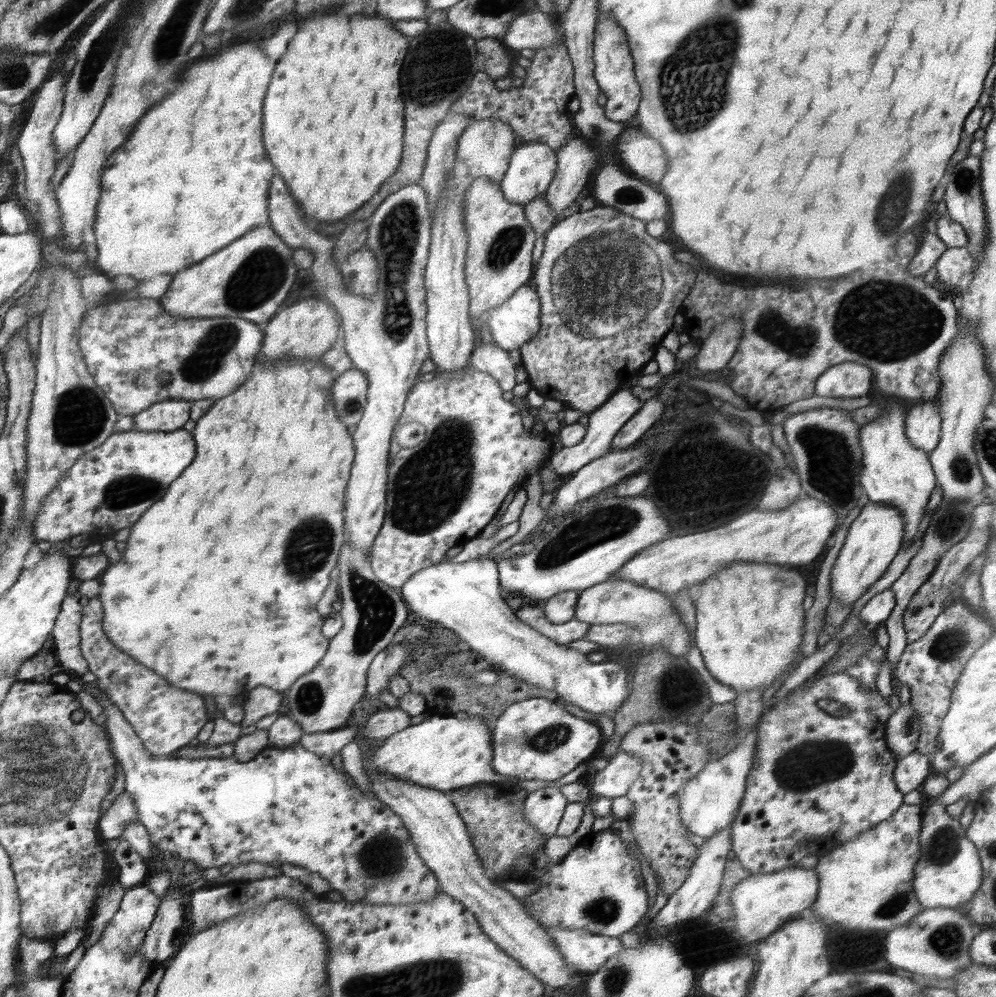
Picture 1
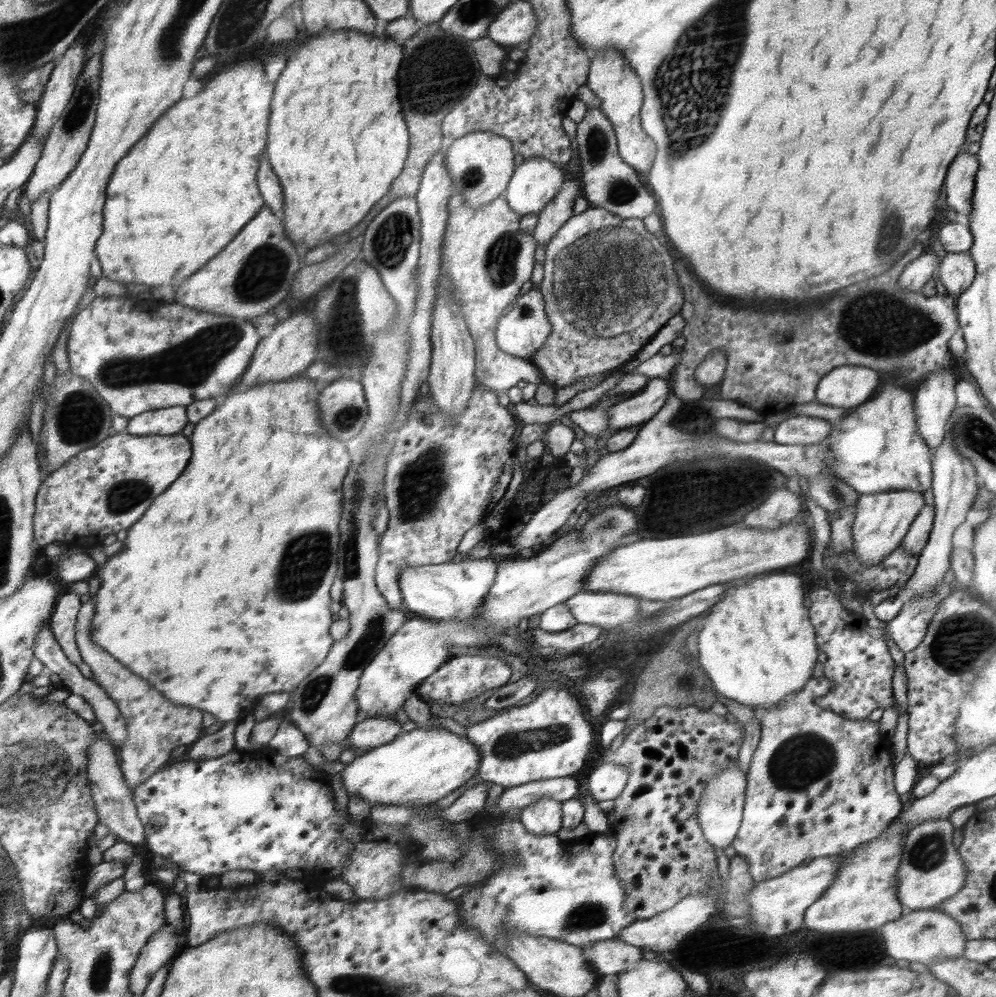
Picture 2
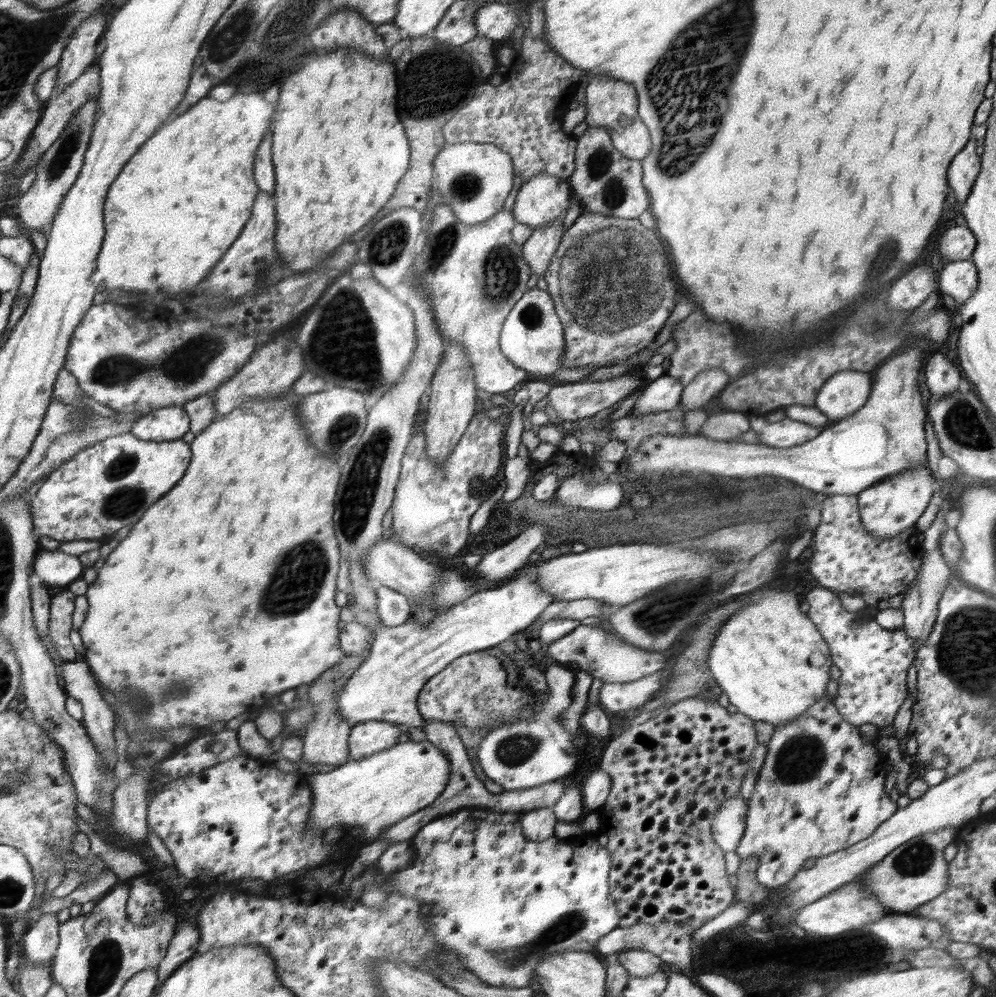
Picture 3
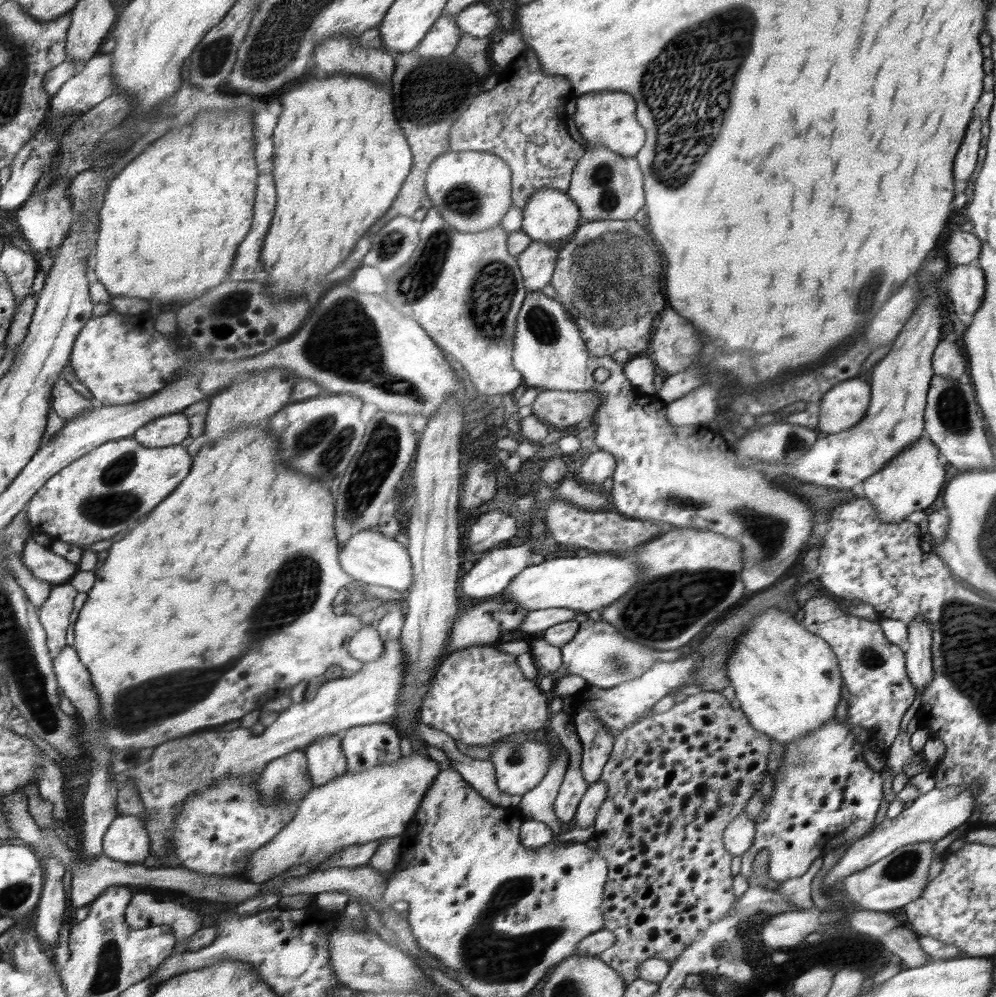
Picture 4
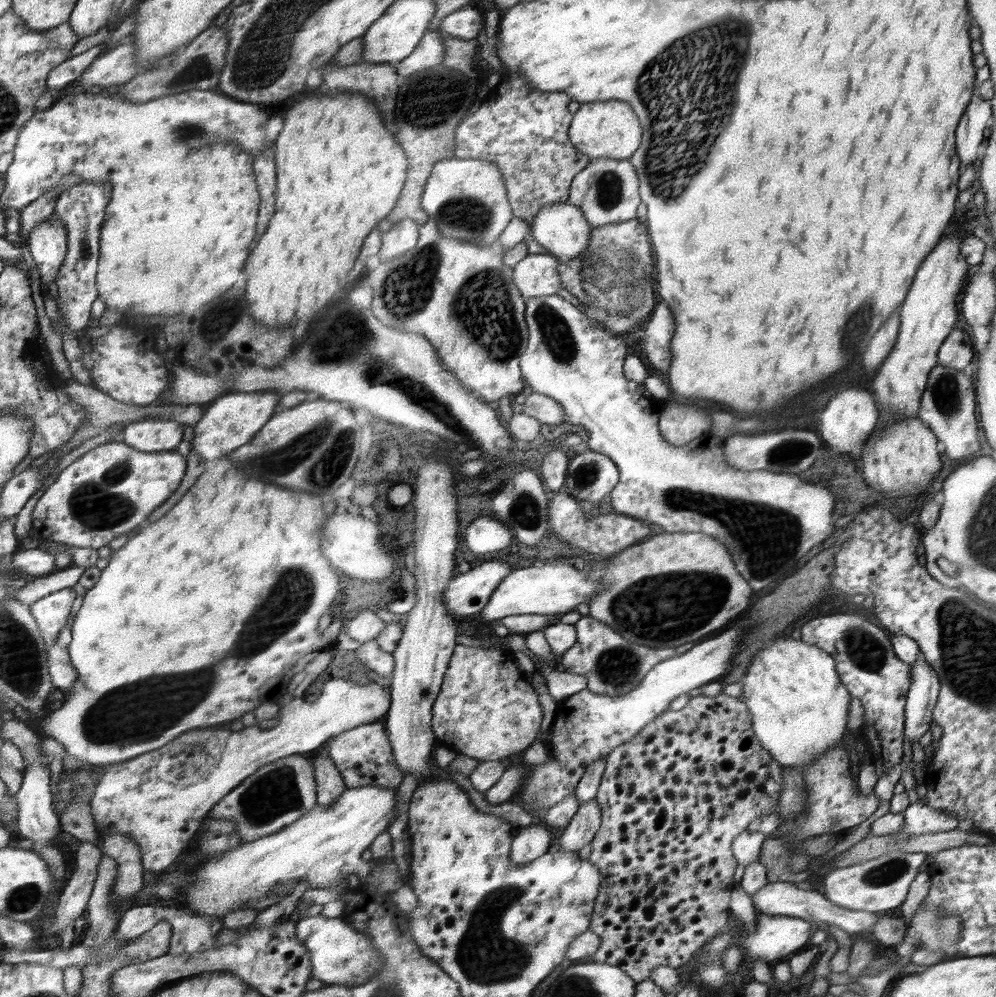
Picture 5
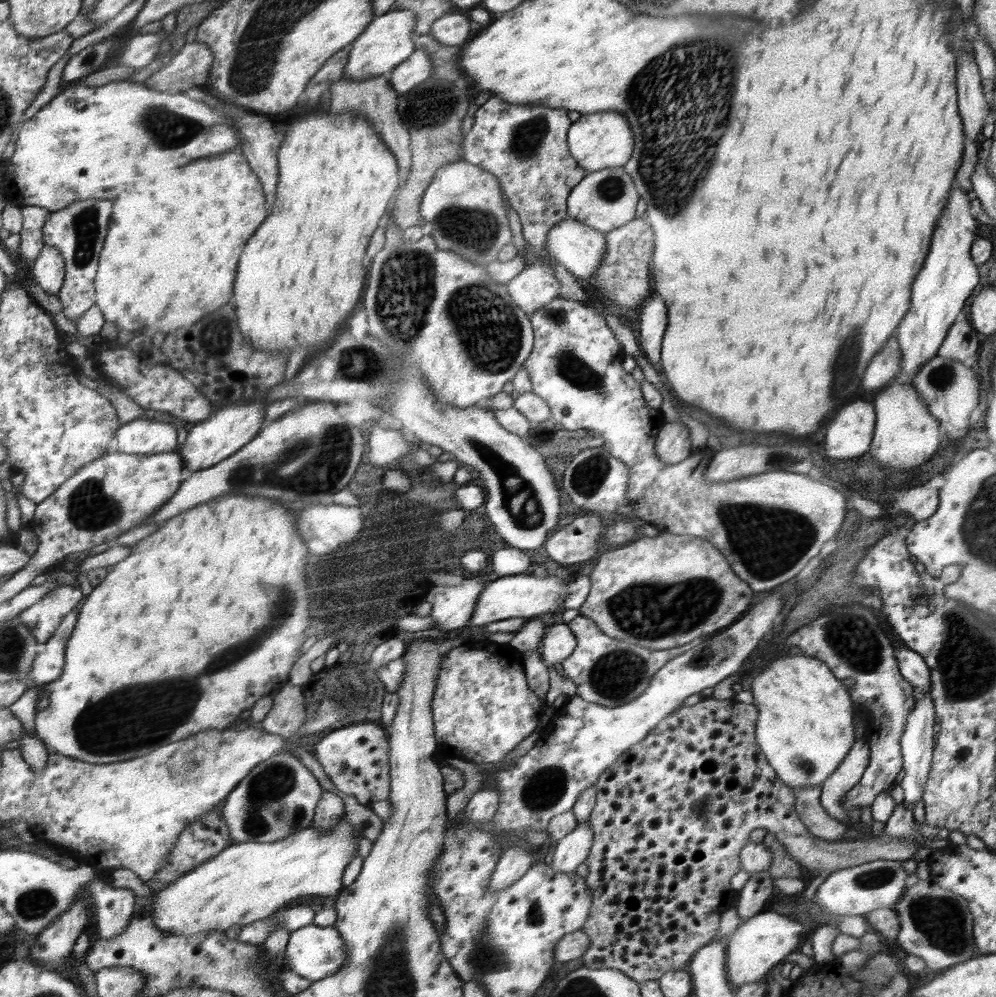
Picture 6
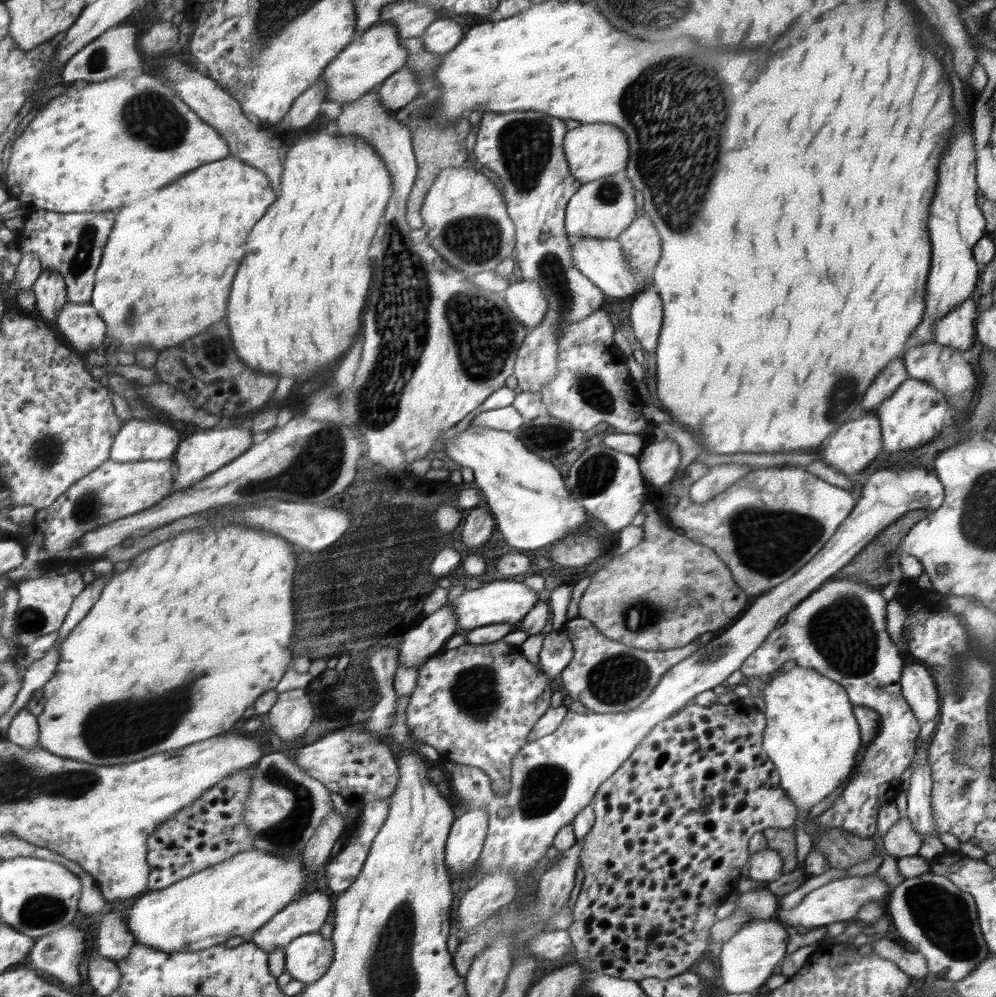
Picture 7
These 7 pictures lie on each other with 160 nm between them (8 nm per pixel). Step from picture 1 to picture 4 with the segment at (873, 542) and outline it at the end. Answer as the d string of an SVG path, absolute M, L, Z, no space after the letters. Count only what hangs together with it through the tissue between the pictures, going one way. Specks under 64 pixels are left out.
M920 437L884 464L880 472L863 482L865 498L870 500L876 517L887 523L902 522L916 510L925 510L938 498L944 486L944 470L938 463L939 448L927 437Z

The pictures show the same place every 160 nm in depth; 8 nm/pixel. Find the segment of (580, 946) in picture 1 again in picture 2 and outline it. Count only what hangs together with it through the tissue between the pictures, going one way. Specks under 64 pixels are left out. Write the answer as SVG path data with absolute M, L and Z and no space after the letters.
M615 937L599 940L588 947L580 947L601 975L616 975L632 970L643 960L644 951Z

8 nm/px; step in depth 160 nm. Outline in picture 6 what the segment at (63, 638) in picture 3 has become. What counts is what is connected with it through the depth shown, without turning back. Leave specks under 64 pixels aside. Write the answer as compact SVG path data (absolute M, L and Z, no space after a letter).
M60 585L23 610L17 619L44 644L55 634L64 616L82 600L79 585Z

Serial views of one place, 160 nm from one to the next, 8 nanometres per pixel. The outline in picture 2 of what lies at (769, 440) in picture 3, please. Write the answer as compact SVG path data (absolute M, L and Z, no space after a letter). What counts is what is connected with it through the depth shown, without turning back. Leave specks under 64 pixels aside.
M794 416L774 425L774 442L813 445L824 440L833 427L830 421L812 416Z

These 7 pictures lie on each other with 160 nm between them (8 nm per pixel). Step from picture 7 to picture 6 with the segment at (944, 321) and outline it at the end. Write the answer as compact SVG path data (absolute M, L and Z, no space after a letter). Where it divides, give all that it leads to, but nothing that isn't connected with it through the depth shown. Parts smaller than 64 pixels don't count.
M961 315L948 330L937 354L944 358L963 362L966 358L974 355L978 348L980 348L978 332L972 329L971 324Z

